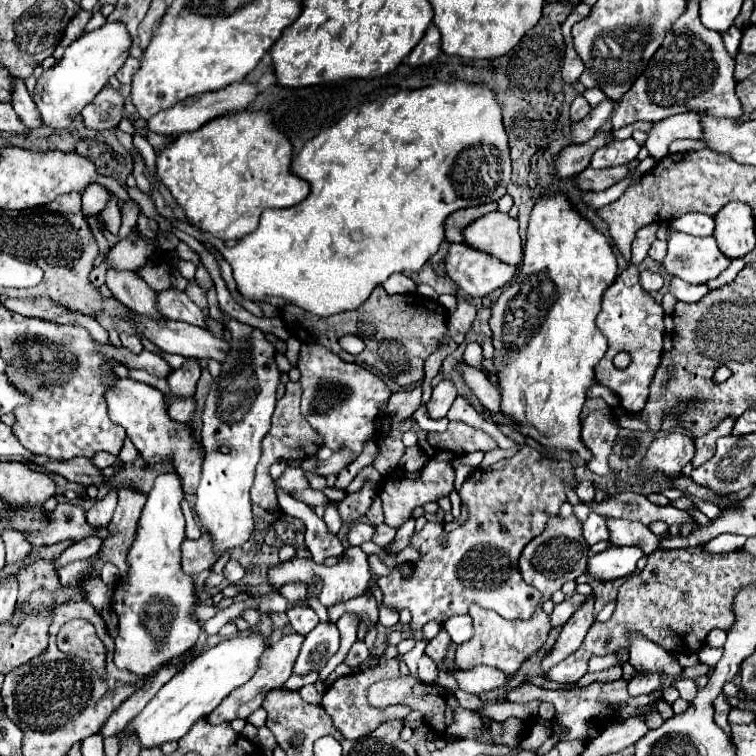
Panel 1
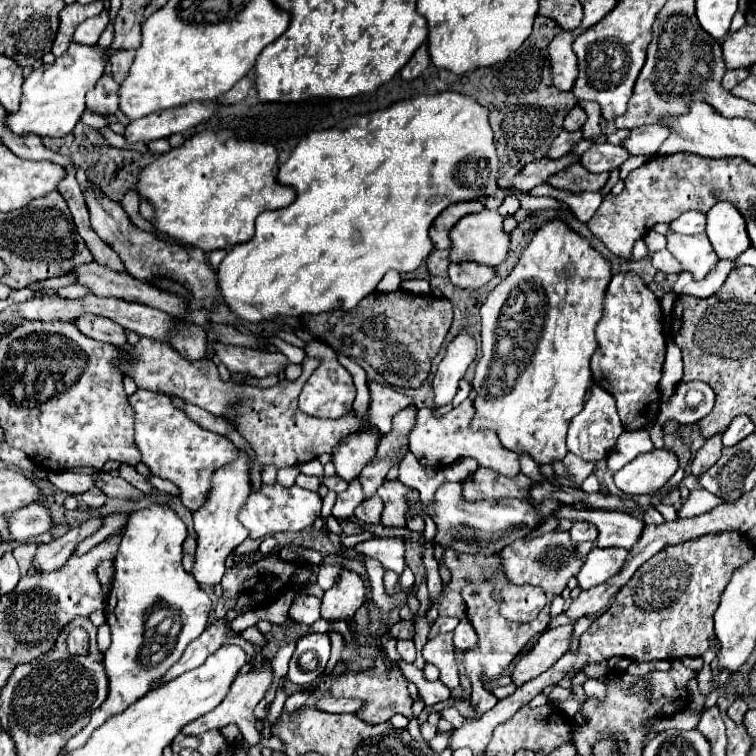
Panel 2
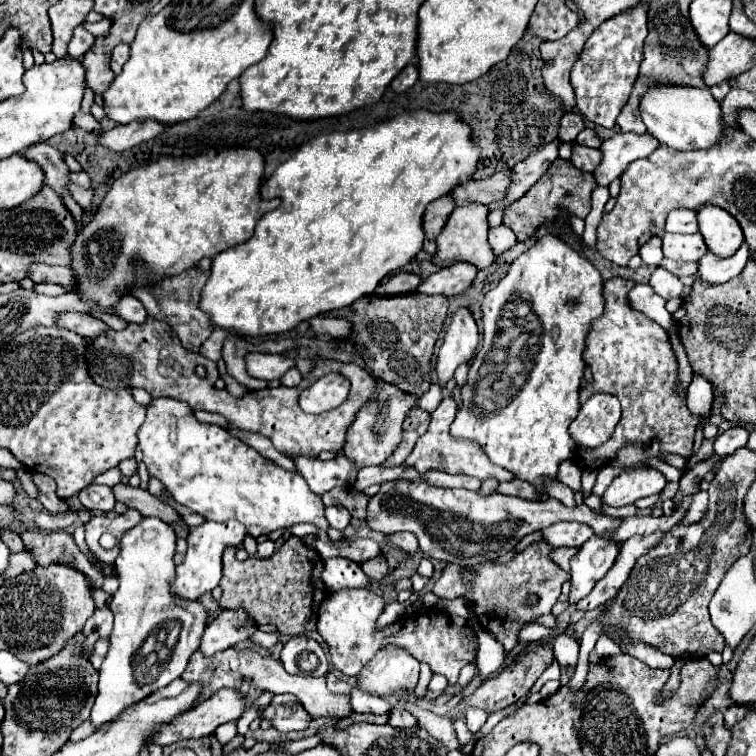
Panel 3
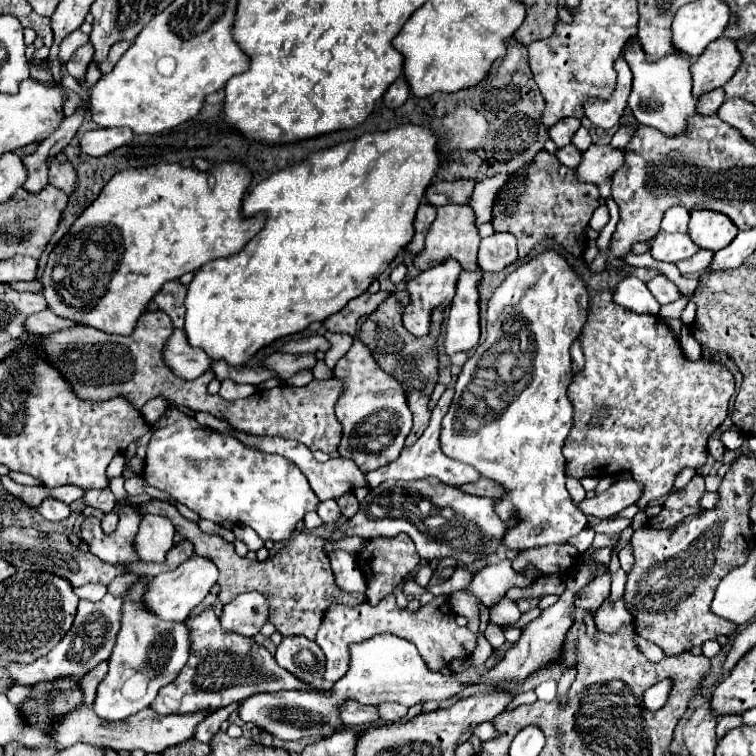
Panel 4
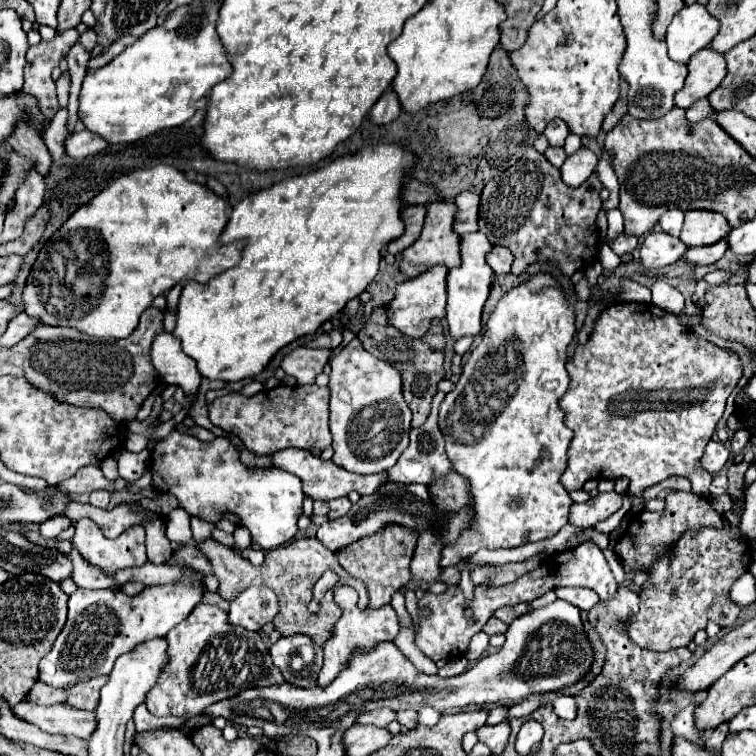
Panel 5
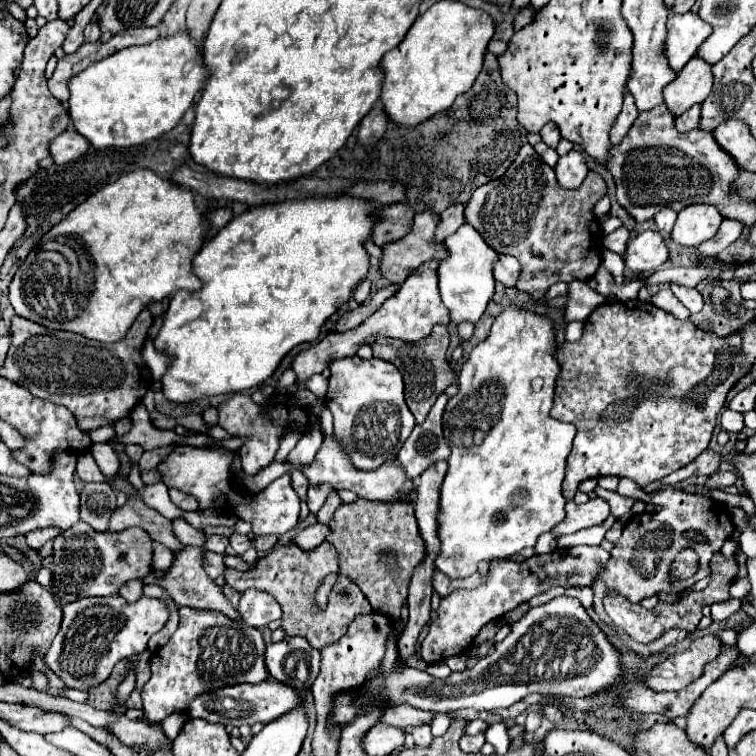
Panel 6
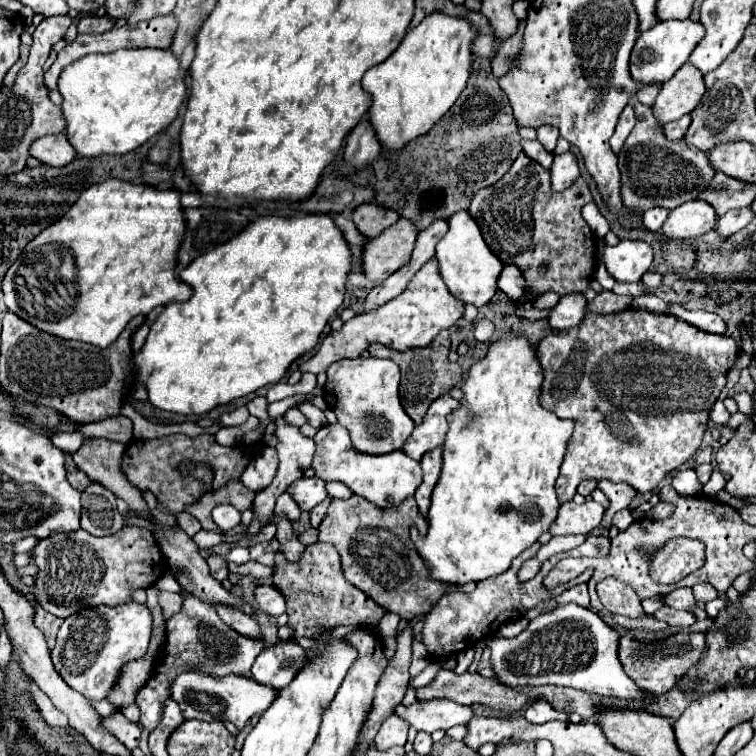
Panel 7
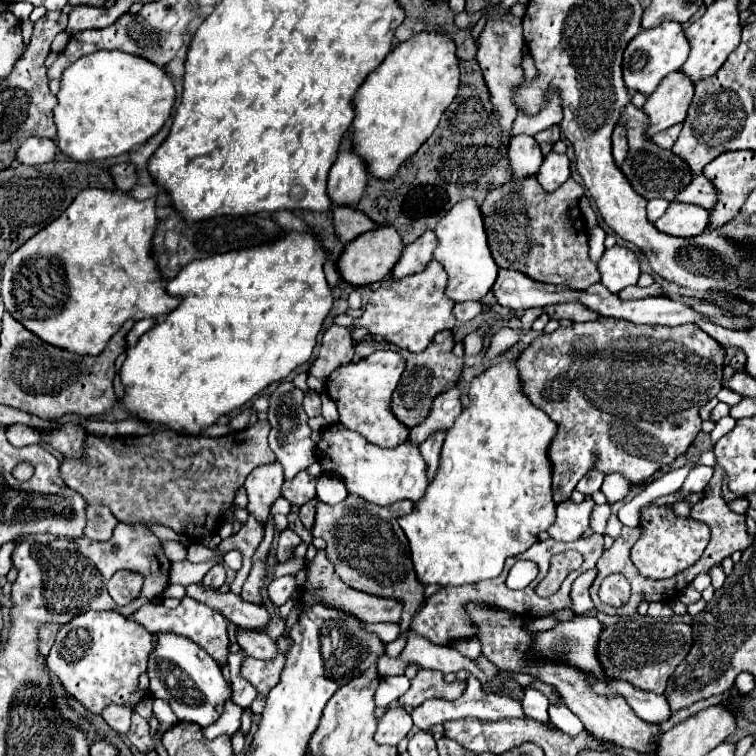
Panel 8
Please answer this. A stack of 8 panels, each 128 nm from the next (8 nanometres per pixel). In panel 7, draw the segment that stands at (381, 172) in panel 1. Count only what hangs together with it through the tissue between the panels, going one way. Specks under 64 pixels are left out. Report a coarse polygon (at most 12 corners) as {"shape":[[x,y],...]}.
{"shape":[[330,216],[198,256],[138,354],[166,412],[284,378],[344,300]]}

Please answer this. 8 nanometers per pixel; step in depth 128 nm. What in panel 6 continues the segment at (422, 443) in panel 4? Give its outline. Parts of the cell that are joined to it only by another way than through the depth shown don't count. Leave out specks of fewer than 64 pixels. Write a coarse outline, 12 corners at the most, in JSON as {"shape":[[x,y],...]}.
{"shape":[[440,394],[414,426],[398,458],[416,480],[428,464],[446,460],[442,432],[448,396]]}

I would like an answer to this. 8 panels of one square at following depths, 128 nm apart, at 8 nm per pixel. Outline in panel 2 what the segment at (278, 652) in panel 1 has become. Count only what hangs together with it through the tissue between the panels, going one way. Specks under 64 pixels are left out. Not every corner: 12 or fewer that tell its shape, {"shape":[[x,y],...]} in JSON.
{"shape":[[272,666],[238,674],[226,698],[180,732],[198,736],[228,724],[244,742],[262,736],[252,710],[272,682]]}

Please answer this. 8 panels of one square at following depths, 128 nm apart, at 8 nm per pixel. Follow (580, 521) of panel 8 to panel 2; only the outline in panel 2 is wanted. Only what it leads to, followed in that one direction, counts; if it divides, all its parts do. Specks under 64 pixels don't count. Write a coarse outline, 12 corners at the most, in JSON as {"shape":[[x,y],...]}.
{"shape":[[670,450],[642,454],[614,474],[622,494],[660,490],[678,470]]}

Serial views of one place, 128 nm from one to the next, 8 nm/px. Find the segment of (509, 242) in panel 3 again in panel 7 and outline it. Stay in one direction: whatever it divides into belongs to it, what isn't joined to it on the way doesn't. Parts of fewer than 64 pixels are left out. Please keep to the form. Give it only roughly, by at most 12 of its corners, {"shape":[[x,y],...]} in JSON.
{"shape":[[506,264],[498,288],[512,300],[534,300],[522,272]]}

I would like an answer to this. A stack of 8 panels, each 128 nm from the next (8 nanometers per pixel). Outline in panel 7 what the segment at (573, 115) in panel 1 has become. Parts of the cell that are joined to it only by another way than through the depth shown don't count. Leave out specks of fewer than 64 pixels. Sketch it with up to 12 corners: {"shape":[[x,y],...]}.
{"shape":[[554,126],[538,128],[538,142],[548,152],[554,150],[559,136]]}

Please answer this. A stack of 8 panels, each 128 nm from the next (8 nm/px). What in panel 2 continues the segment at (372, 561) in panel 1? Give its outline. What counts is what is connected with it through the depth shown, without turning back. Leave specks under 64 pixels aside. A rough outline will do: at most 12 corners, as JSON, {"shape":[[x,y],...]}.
{"shape":[[392,570],[384,574],[384,586],[388,596],[402,592],[398,574]]}

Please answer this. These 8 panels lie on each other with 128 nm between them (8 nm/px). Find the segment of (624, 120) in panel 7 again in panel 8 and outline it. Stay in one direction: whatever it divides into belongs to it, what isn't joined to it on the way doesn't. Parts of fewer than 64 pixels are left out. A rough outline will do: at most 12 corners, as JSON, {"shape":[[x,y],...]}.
{"shape":[[624,126],[612,134],[612,154],[618,166],[624,164],[628,142]]}

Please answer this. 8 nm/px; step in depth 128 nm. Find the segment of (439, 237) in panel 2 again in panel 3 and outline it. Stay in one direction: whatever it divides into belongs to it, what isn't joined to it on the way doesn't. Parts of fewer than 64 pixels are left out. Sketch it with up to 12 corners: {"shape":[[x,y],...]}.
{"shape":[[438,198],[426,206],[424,250],[436,252],[434,240],[442,232],[454,200]]}

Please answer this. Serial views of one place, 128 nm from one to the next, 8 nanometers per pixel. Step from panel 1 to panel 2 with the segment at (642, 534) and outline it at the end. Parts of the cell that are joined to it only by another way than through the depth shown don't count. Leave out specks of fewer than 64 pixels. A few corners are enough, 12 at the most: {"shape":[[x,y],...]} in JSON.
{"shape":[[562,504],[560,520],[594,524],[596,544],[632,548],[644,524],[628,512],[576,510]]}

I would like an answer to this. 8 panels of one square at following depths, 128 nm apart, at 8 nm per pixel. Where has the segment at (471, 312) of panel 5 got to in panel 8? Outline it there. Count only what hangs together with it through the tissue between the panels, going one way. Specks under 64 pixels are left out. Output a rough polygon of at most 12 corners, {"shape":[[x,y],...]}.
{"shape":[[474,198],[436,224],[446,296],[482,300],[498,276]]}

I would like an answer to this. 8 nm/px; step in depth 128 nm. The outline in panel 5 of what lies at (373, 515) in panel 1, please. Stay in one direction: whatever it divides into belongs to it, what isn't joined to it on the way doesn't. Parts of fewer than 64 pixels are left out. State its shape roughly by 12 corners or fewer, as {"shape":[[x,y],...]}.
{"shape":[[348,498],[330,500],[328,520],[342,518],[350,512]]}

